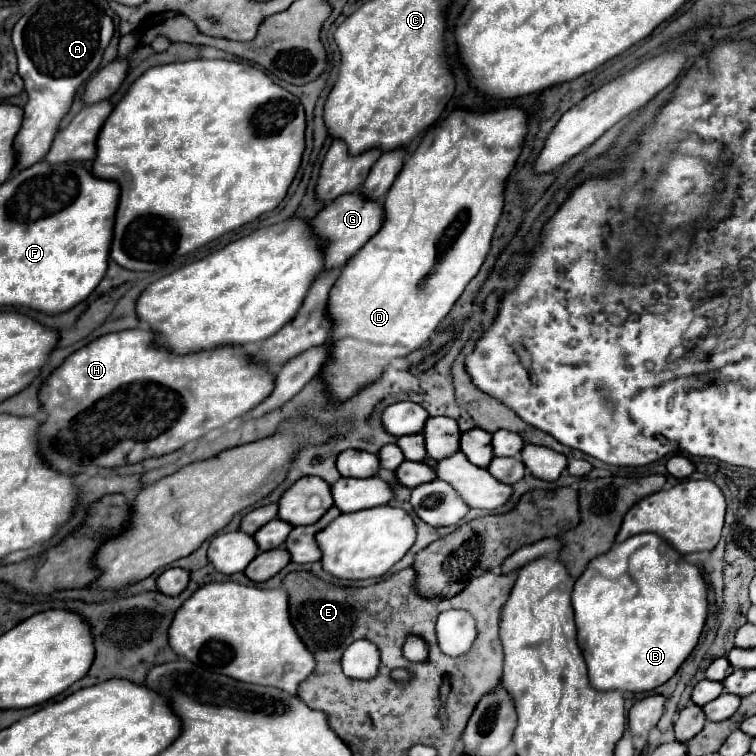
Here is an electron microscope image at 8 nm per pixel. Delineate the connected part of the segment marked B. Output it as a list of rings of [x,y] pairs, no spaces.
[[[647,532],[613,544],[609,552],[591,560],[573,588],[577,640],[587,662],[591,686],[597,690],[649,692],[665,684],[697,646],[707,620],[707,606],[707,582],[703,572],[685,562],[661,536]]]

